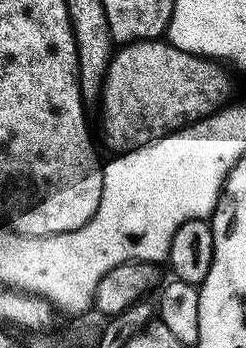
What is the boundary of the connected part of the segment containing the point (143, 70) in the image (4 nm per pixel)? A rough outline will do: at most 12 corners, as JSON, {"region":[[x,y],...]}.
{"region":[[125,43],[99,90],[105,145],[128,153],[226,104],[215,61]]}

